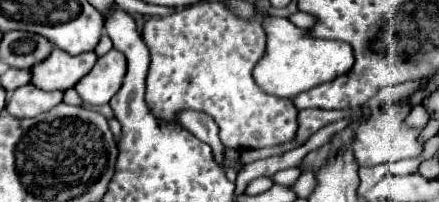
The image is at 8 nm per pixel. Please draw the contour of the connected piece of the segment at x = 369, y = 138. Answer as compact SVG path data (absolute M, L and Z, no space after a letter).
M403 101L389 103L389 105L385 105L385 109L379 115L373 115L369 121L365 121L357 129L357 137L349 147L355 153L355 159L359 161L359 165L379 165L379 163L391 165L391 163L397 163L401 159L417 157L421 153L423 145L417 141L419 131L407 129L403 123L407 113L409 113L409 107L403 105Z

